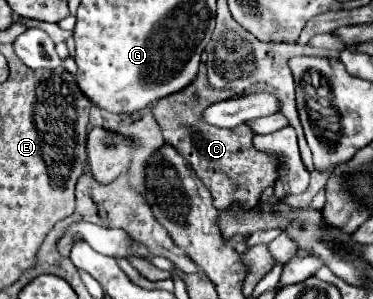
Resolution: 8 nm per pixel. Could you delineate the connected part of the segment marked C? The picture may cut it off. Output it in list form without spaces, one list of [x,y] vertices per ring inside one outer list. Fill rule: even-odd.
[[[201,64],[197,78],[187,88],[169,94],[153,104],[153,114],[163,130],[165,142],[187,158],[197,176],[201,176],[201,180],[209,188],[215,200],[215,208],[225,208],[225,204],[231,204],[233,200],[245,200],[245,204],[253,206],[259,202],[261,192],[267,186],[273,186],[273,180],[277,178],[275,160],[273,156],[265,156],[265,152],[257,152],[253,148],[253,132],[245,124],[229,130],[209,126],[201,120],[201,112],[205,106],[227,98],[233,98],[233,94],[209,88],[205,80],[205,64]]]

